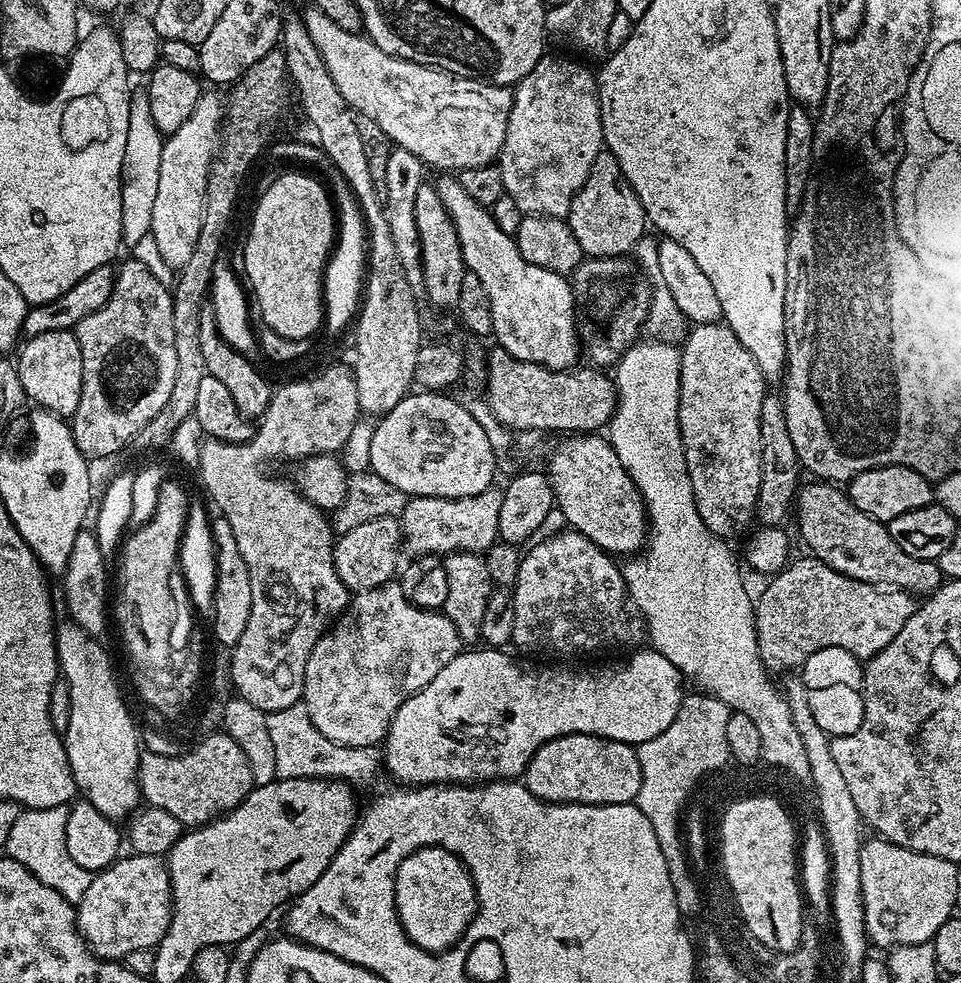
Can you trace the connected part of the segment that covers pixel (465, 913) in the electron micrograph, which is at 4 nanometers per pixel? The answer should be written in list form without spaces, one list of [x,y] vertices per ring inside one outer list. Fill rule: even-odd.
[[[436,845],[419,848],[399,864],[395,878],[396,913],[419,948],[439,954],[462,939],[477,908],[476,888],[468,868],[452,852]]]

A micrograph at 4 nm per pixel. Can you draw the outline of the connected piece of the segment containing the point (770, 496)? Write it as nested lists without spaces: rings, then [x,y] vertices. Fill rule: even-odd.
[[[765,395],[762,402],[762,414],[760,415],[760,437],[762,438],[762,478],[758,482],[758,498],[756,499],[755,519],[763,527],[777,527],[783,525],[784,519],[789,519],[790,509],[795,505],[796,494],[802,487],[802,469],[798,450],[794,450],[794,442],[790,439],[790,430],[786,426],[786,414],[784,413],[784,401],[779,395]]]

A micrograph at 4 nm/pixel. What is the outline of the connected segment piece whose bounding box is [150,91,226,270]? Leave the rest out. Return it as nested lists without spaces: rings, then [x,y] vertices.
[[[205,91],[198,98],[198,106],[194,106],[190,118],[178,126],[178,130],[167,133],[162,146],[162,166],[158,166],[158,194],[154,198],[154,218],[152,219],[151,243],[156,243],[156,252],[172,267],[178,270],[186,266],[190,254],[194,254],[194,242],[198,242],[198,234],[202,230],[204,217],[204,201],[208,195],[208,175],[212,169],[212,157],[220,147],[220,129],[224,122],[226,104],[214,93]]]

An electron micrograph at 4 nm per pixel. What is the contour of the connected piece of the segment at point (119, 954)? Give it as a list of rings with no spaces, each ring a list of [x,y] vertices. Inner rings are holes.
[[[121,855],[109,868],[93,875],[76,908],[76,926],[93,954],[117,962],[126,954],[155,949],[171,917],[172,883],[167,863],[158,856]]]

